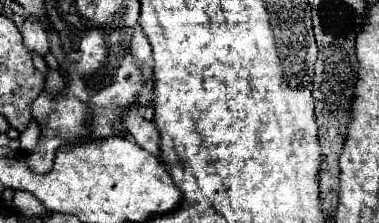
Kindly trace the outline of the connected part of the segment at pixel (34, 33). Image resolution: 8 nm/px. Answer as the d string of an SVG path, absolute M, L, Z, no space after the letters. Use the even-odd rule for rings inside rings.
M35 19L25 21L25 25L21 27L21 35L23 35L23 45L27 47L29 53L37 53L39 57L45 57L49 53L47 31Z

